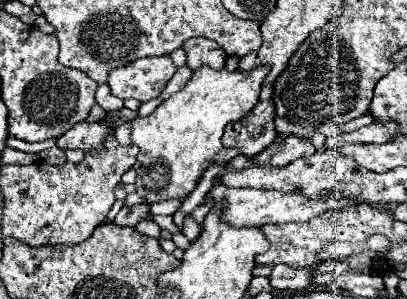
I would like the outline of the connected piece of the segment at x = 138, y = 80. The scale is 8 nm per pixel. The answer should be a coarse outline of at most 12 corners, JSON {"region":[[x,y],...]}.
{"region":[[170,56],[142,58],[112,70],[118,98],[146,102],[164,90]]}

